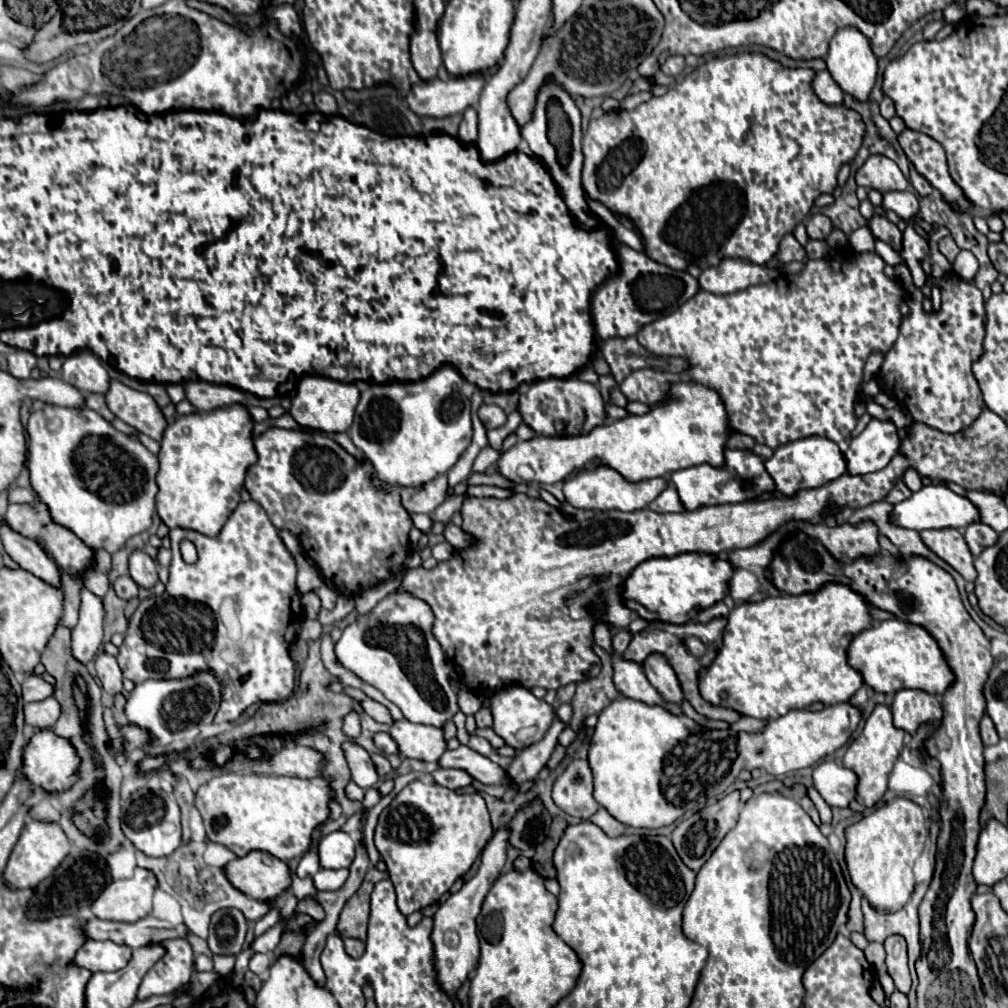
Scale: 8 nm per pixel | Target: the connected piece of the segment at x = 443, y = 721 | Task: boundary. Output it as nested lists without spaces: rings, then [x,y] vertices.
[[[392,592],[342,632],[334,652],[348,670],[394,702],[406,720],[444,730],[460,706],[450,684],[452,662],[434,638],[432,626],[434,612],[428,602],[410,592]]]

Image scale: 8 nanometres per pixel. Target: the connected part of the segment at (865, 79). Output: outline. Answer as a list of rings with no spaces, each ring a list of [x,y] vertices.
[[[840,28],[832,42],[830,42],[830,50],[826,56],[826,66],[830,76],[834,78],[834,82],[840,86],[840,90],[844,94],[854,96],[860,102],[868,100],[868,94],[876,82],[876,72],[878,72],[878,60],[870,50],[870,42],[868,38],[864,38],[864,34],[860,34],[856,28]]]

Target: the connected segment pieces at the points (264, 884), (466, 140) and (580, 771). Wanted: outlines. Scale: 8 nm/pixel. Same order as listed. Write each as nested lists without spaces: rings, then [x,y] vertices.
[[[254,850],[242,858],[234,858],[224,866],[224,872],[236,890],[262,902],[276,898],[290,886],[290,870],[286,862],[268,852]]]
[[[468,108],[464,112],[464,120],[460,124],[460,130],[458,130],[458,140],[462,144],[472,144],[476,140],[476,110],[474,108]]]
[[[572,758],[566,762],[554,782],[552,798],[562,812],[580,820],[588,820],[600,808],[594,798],[594,776],[588,760]]]

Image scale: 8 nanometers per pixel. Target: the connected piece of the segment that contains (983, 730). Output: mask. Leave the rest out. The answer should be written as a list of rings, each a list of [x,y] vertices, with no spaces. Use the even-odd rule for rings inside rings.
[[[986,714],[984,718],[982,718],[982,722],[980,722],[980,734],[982,734],[982,742],[986,744],[986,746],[990,746],[990,744],[998,744],[998,732],[996,732],[996,726],[994,726],[994,722],[992,722],[992,718]]]

